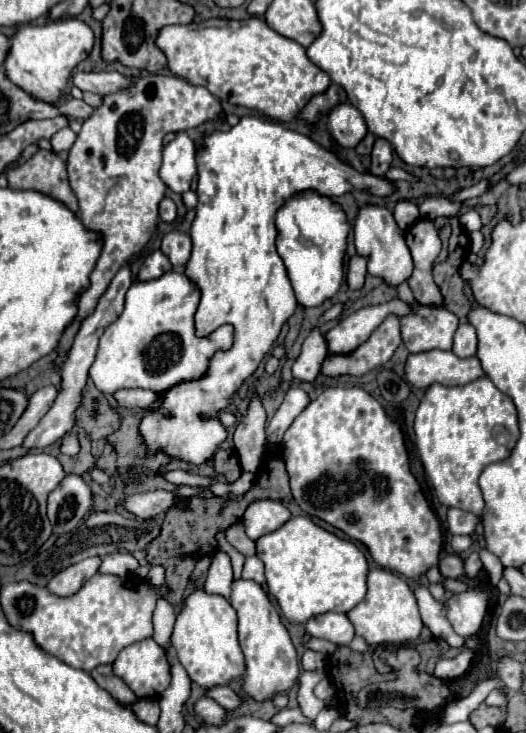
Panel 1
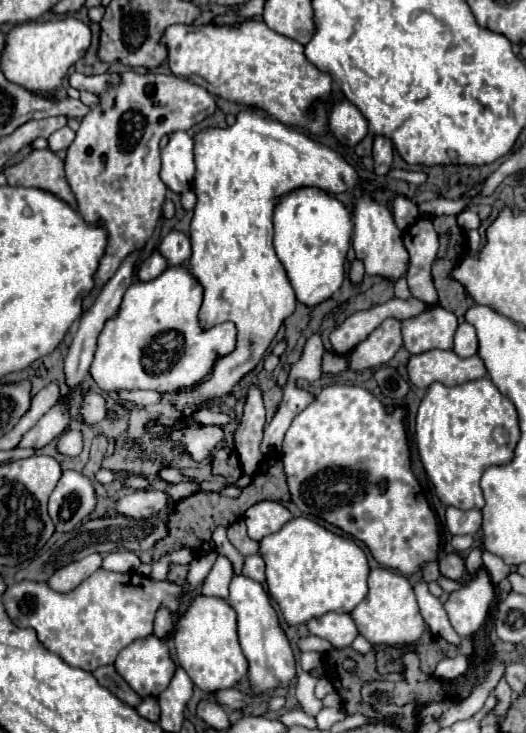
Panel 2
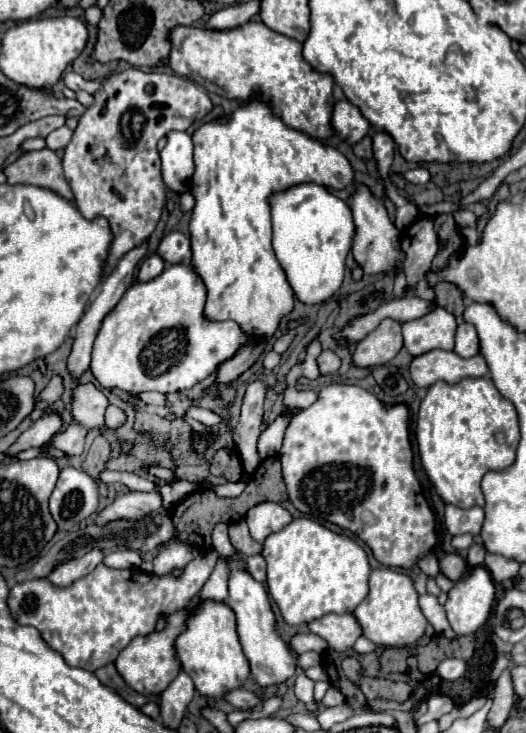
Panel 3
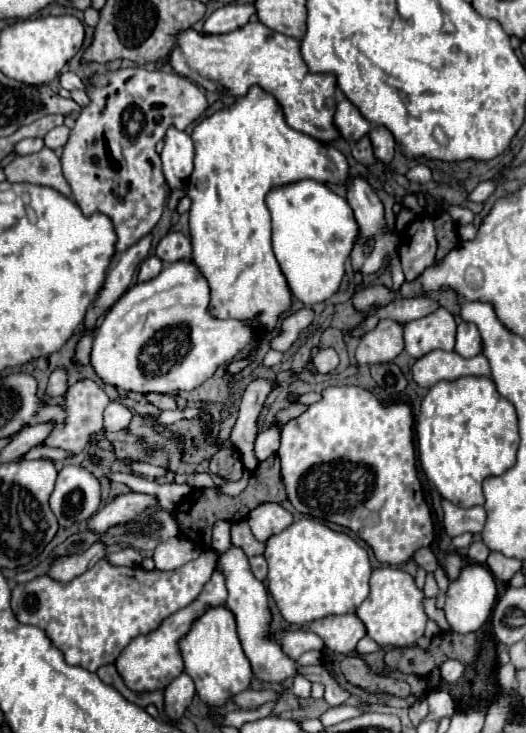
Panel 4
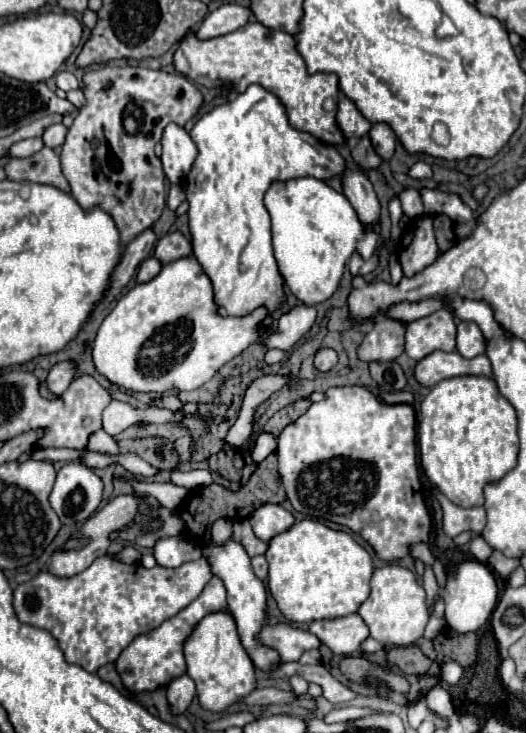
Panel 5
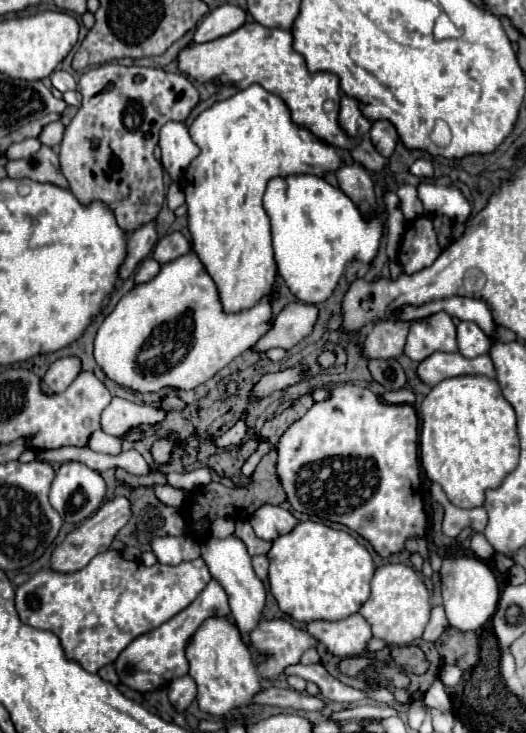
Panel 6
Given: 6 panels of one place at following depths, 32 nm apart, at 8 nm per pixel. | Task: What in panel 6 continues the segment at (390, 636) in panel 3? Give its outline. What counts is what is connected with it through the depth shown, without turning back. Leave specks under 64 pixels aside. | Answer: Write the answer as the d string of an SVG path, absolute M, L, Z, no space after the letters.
M384 564L372 578L372 594L360 608L360 614L370 622L374 638L382 638L392 646L406 646L422 636L430 610L430 592L424 576L406 564Z

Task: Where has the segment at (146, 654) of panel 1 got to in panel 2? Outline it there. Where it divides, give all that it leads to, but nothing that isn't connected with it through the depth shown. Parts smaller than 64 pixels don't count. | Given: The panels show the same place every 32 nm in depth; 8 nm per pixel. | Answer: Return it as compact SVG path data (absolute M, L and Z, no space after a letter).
M170 630L164 638L158 638L158 636L146 636L144 640L134 640L130 646L126 646L114 666L116 666L116 672L126 680L126 684L136 692L140 694L142 698L148 698L148 696L160 696L160 692L164 692L164 688L168 688L172 676L174 676L174 670L176 670L176 664L170 656L170 640L174 638L174 630Z

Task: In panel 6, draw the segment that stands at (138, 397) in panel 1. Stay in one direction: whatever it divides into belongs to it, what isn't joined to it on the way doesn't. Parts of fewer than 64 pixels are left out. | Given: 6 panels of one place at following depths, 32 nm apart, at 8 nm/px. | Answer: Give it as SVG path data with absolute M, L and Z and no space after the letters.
M170 394L170 396L166 396L166 398L162 400L162 408L164 408L166 412L172 412L172 410L182 412L182 410L186 408L186 404L184 404L176 394Z

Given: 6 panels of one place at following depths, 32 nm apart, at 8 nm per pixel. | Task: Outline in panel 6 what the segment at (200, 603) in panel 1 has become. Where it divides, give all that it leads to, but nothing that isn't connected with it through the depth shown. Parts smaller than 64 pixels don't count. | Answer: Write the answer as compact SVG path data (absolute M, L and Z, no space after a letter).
M208 618L192 636L186 656L190 662L190 676L198 684L198 708L212 716L228 716L232 710L252 706L254 696L262 690L256 674L252 650L242 640L242 634L230 618Z

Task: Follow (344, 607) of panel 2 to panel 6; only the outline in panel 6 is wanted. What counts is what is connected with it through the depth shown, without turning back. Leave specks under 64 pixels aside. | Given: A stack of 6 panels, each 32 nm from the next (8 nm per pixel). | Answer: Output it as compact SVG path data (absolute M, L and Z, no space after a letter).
M300 522L290 534L284 534L274 540L268 558L270 558L270 576L268 576L270 590L278 600L280 610L298 622L344 620L356 614L370 596L370 580L374 576L376 564L370 552L352 534L344 530L334 530L320 522Z

